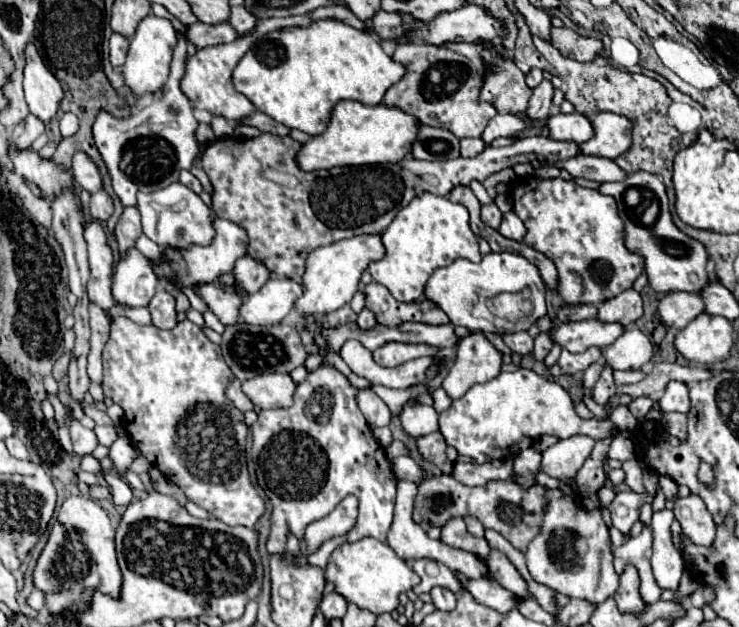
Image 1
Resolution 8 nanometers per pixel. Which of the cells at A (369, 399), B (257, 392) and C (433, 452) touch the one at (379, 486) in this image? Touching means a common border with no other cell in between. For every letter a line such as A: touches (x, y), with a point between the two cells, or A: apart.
A: touches (360, 410)
B: touches (280, 407)
C: apart

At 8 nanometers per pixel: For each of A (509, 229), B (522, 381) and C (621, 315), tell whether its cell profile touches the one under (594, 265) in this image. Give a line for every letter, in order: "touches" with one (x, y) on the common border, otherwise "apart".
A: touches (522, 222)
B: apart
C: touches (614, 296)

